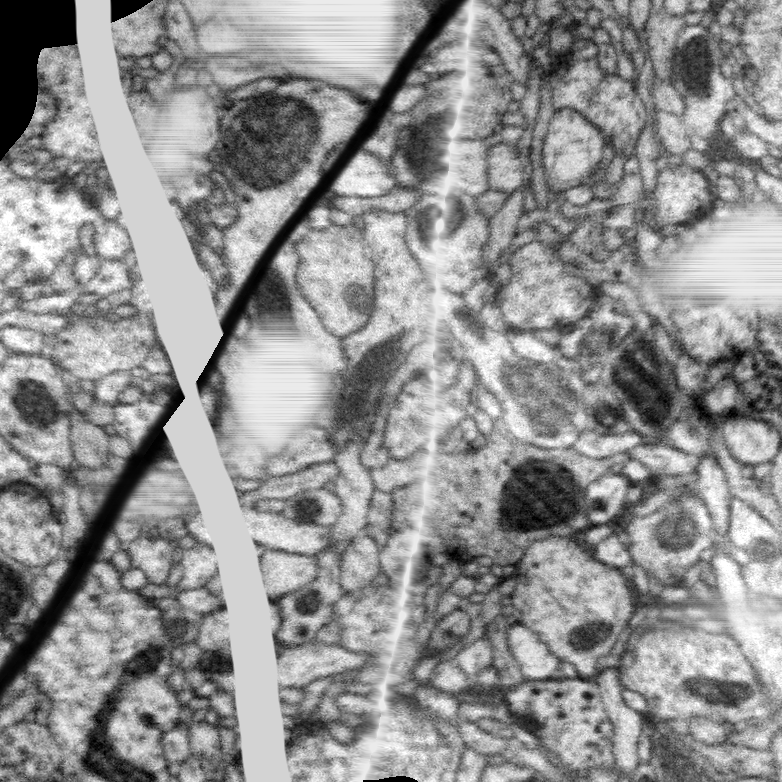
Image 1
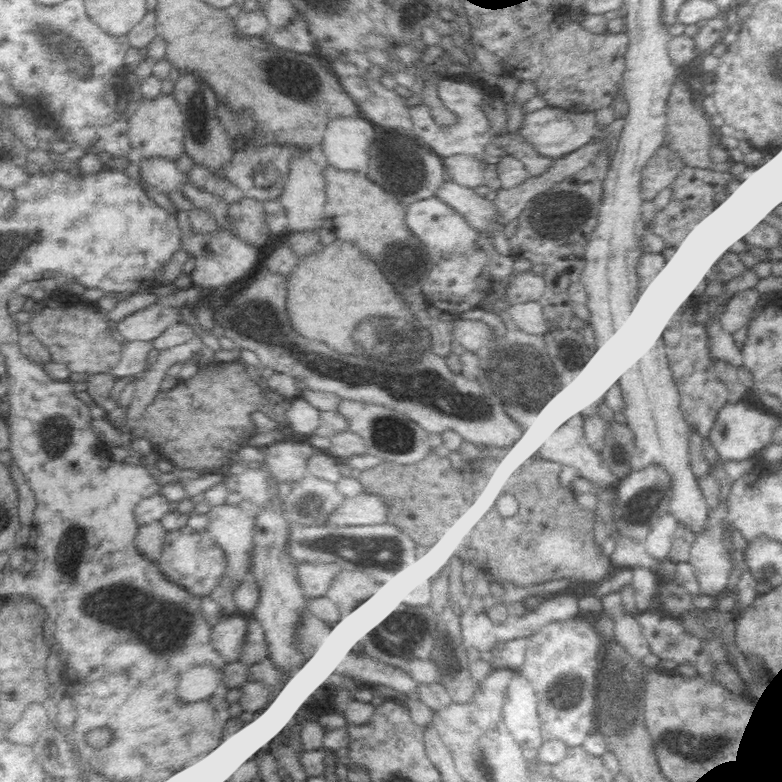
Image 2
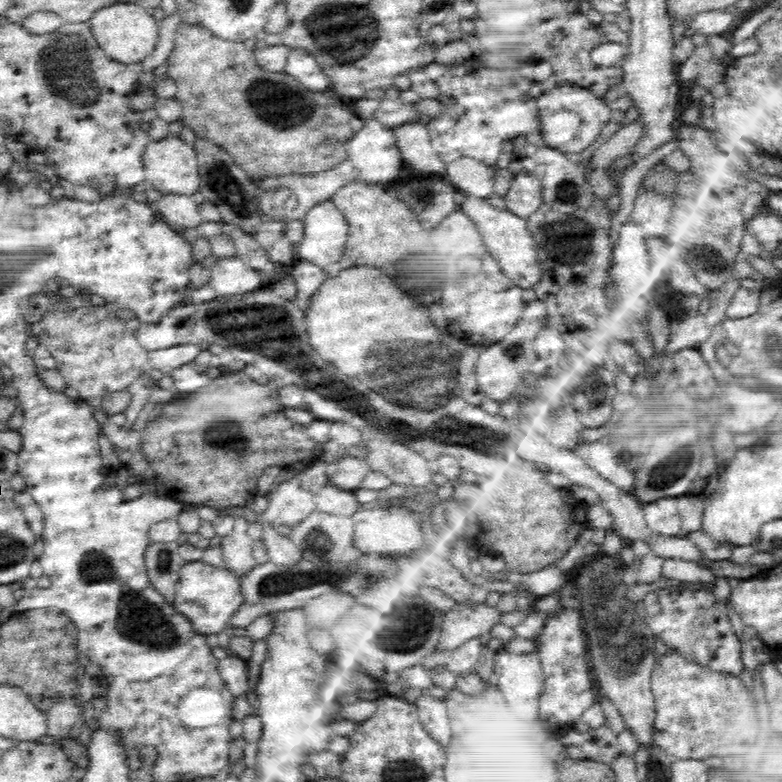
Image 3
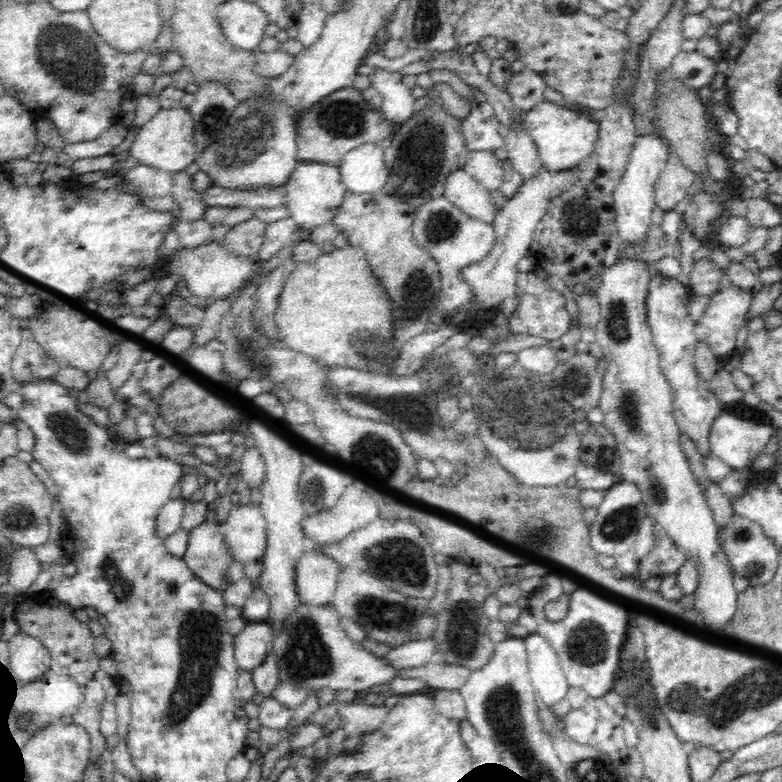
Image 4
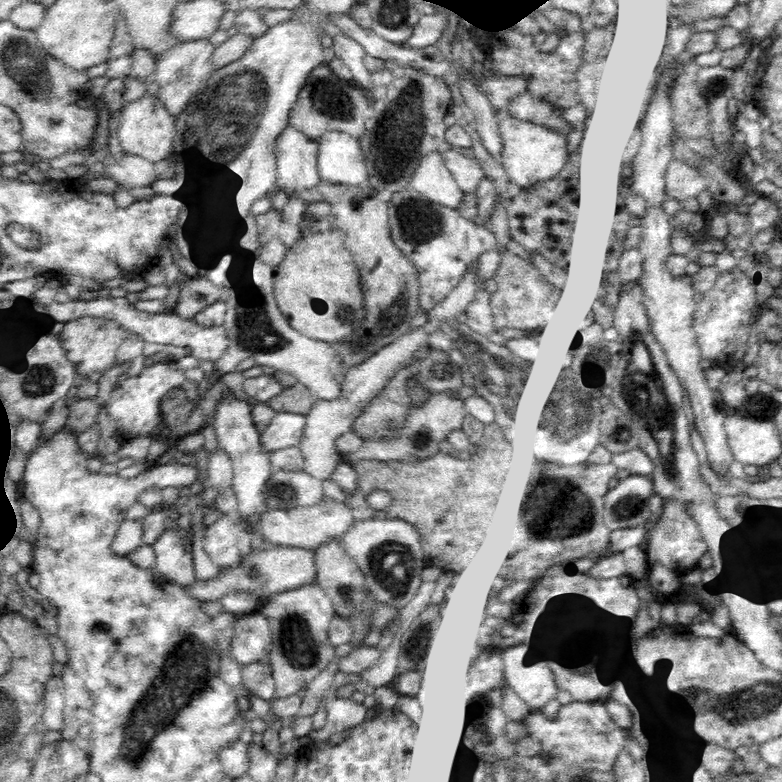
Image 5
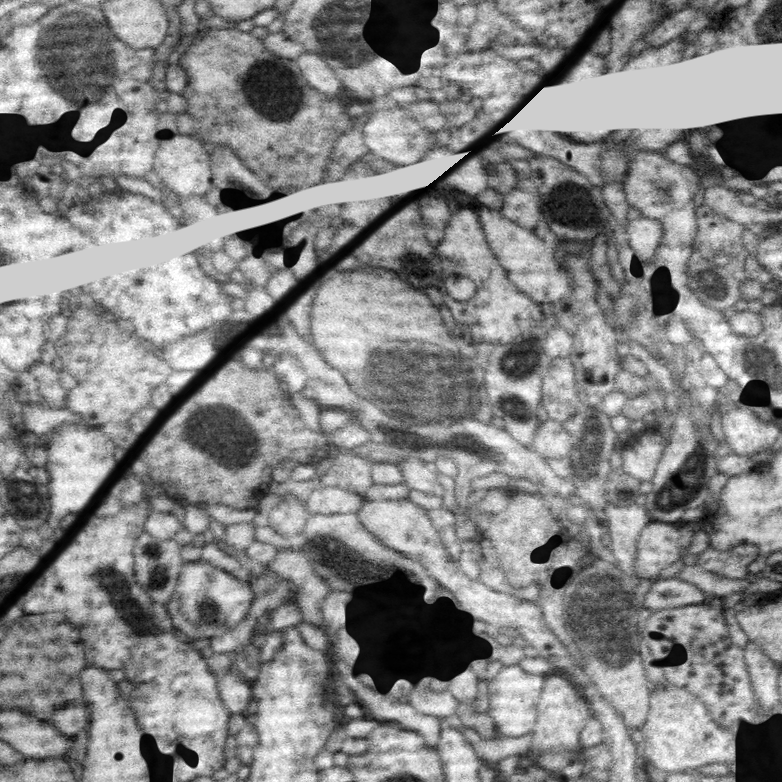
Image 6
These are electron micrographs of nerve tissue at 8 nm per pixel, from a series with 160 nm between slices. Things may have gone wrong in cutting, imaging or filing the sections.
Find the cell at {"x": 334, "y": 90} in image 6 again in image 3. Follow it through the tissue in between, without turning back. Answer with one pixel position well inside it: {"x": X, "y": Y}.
{"x": 300, "y": 63}

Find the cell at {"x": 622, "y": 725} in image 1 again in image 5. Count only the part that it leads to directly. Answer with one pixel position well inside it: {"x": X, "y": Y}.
{"x": 630, "y": 776}

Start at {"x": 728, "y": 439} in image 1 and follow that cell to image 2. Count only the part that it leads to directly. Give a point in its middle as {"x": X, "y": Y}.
{"x": 739, "y": 432}

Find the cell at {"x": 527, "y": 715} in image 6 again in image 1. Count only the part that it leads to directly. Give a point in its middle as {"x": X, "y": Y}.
{"x": 535, "y": 658}

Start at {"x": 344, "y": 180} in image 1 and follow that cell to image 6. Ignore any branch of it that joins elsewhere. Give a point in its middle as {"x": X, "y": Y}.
{"x": 392, "y": 135}

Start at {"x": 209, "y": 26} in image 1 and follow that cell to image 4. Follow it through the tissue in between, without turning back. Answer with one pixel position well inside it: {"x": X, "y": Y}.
{"x": 243, "y": 24}

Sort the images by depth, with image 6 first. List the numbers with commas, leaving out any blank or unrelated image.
6, 3, 2, 4, 5, 1

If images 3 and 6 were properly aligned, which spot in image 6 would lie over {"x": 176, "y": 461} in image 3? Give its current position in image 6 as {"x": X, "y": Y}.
{"x": 172, "y": 456}

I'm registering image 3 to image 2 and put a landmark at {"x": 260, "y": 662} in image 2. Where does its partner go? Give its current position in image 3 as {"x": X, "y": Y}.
{"x": 262, "y": 689}

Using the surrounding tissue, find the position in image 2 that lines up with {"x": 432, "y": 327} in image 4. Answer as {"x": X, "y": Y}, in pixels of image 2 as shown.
{"x": 421, "y": 302}

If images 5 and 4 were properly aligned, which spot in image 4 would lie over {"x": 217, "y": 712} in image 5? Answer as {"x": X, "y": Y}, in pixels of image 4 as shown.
{"x": 222, "y": 712}

